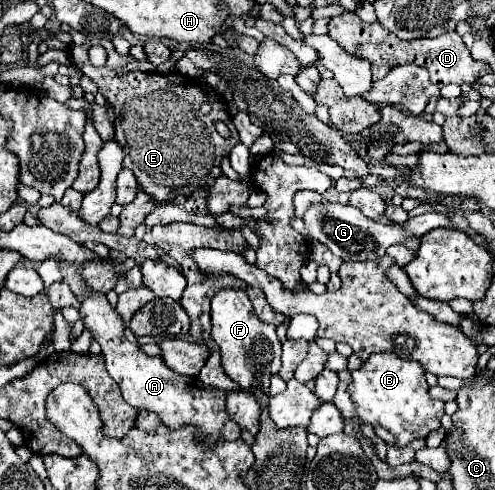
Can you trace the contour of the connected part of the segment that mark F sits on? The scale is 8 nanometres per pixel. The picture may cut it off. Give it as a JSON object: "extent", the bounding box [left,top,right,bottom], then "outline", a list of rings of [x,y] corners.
{"extent":[212,289,280,393],"outline":[[[222,289],[212,299],[212,339],[220,347],[222,367],[240,389],[260,387],[268,393],[270,375],[280,371],[280,341],[276,327],[264,323],[254,313],[246,289]]]}

